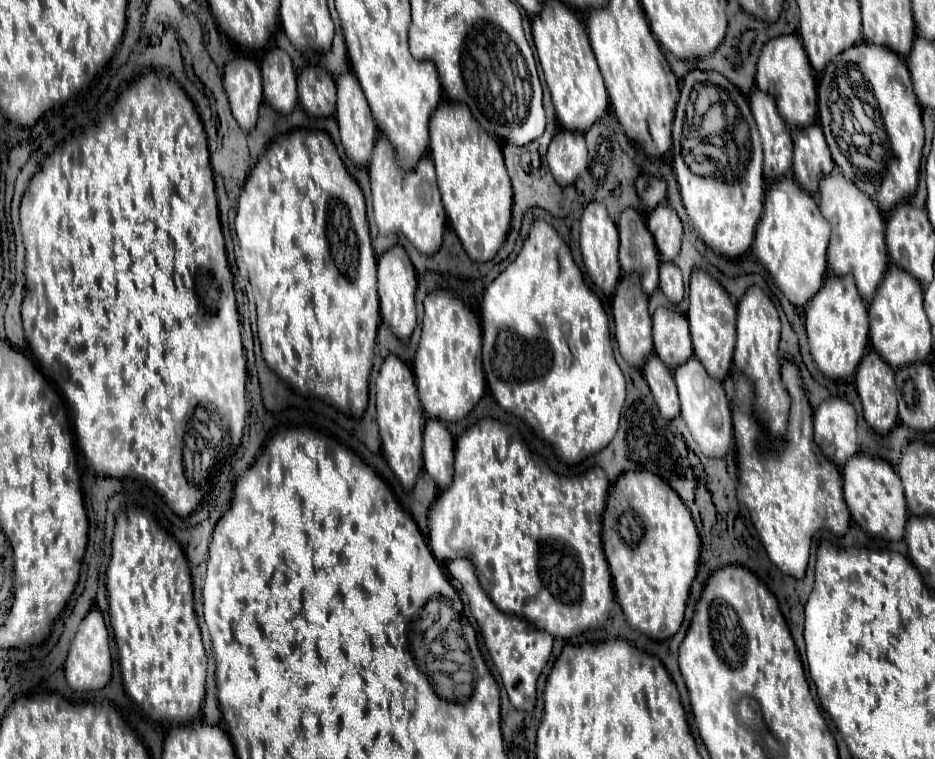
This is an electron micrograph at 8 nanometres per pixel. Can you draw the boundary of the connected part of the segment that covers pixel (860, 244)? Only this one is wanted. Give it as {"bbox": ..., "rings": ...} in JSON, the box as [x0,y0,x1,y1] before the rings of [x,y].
{"bbox":[820,168,888,300],"rings":[[[838,168],[820,180],[820,212],[832,226],[828,242],[828,266],[836,276],[854,276],[862,300],[870,300],[888,270],[888,252],[884,248],[884,218],[876,204],[846,180]]]}

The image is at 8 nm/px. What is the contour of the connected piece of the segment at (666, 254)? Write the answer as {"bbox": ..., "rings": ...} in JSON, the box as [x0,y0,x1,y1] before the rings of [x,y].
{"bbox":[646,202,682,260],"rings":[[[668,202],[660,204],[656,210],[650,212],[646,222],[650,234],[654,236],[660,260],[674,260],[680,252],[682,242],[682,224],[676,212],[668,206]]]}

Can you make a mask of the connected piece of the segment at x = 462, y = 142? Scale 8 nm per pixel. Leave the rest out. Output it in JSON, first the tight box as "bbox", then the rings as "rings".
{"bbox":[430,102,512,262],"rings":[[[442,102],[430,120],[430,158],[436,166],[438,190],[442,196],[448,224],[460,238],[462,248],[466,250],[472,262],[492,260],[506,240],[510,218],[512,218],[512,184],[506,172],[506,164],[498,140],[486,134],[480,128],[480,124],[476,124],[466,104]]]}

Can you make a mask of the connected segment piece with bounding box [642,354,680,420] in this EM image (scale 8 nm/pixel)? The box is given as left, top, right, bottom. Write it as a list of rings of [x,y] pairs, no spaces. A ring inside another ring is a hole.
[[[654,354],[646,360],[642,372],[650,386],[650,392],[654,396],[654,402],[656,402],[660,414],[666,420],[674,420],[680,414],[680,400],[678,400],[672,372]]]

